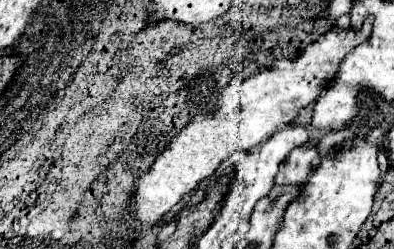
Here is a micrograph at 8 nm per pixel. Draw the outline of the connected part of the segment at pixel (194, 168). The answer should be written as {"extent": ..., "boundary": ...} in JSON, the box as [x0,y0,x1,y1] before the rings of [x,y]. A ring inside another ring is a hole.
{"extent":[134,17,370,223],"boundary":[[[370,17],[364,21],[360,31],[334,27],[318,41],[310,43],[294,61],[280,59],[272,65],[272,69],[262,71],[242,83],[232,79],[218,97],[218,109],[212,115],[194,117],[194,121],[190,121],[180,135],[172,139],[172,145],[154,161],[152,169],[138,177],[134,195],[136,217],[146,223],[160,221],[184,195],[194,191],[198,183],[210,177],[232,153],[250,151],[258,143],[266,141],[272,133],[282,129],[288,119],[298,115],[302,107],[322,95],[326,81],[336,77],[344,57],[362,45],[370,37],[370,31]]]}

